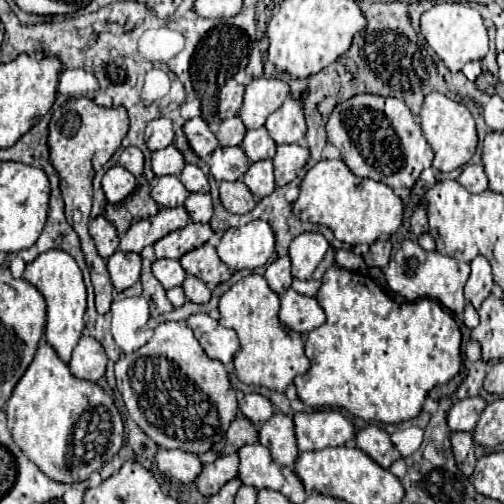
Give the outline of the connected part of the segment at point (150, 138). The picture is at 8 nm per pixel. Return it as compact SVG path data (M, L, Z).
M157 117L147 123L145 129L145 143L151 151L163 149L173 143L173 121L169 117Z

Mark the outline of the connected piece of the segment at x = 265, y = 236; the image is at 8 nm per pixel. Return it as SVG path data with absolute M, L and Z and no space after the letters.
M249 221L247 225L241 225L241 227L231 227L223 239L221 239L221 245L217 247L217 253L219 253L219 259L223 263L229 265L231 271L241 271L241 269L255 269L255 267L261 267L267 263L267 259L271 257L273 253L273 229L269 227L267 221Z

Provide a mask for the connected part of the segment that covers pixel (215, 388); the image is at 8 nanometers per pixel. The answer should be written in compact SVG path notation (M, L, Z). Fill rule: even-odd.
M163 321L155 327L155 335L141 349L131 355L123 355L115 363L117 389L123 395L129 417L139 425L139 429L149 435L163 449L181 449L195 455L209 451L215 443L223 439L229 423L237 417L237 393L231 387L229 375L221 361L209 359L203 347L195 339L193 331L185 321Z

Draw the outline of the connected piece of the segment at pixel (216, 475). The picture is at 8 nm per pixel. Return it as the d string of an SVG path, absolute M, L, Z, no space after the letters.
M237 453L231 455L223 455L213 463L203 465L201 475L197 477L197 487L205 497L215 495L227 481L235 479L239 473L239 457Z

